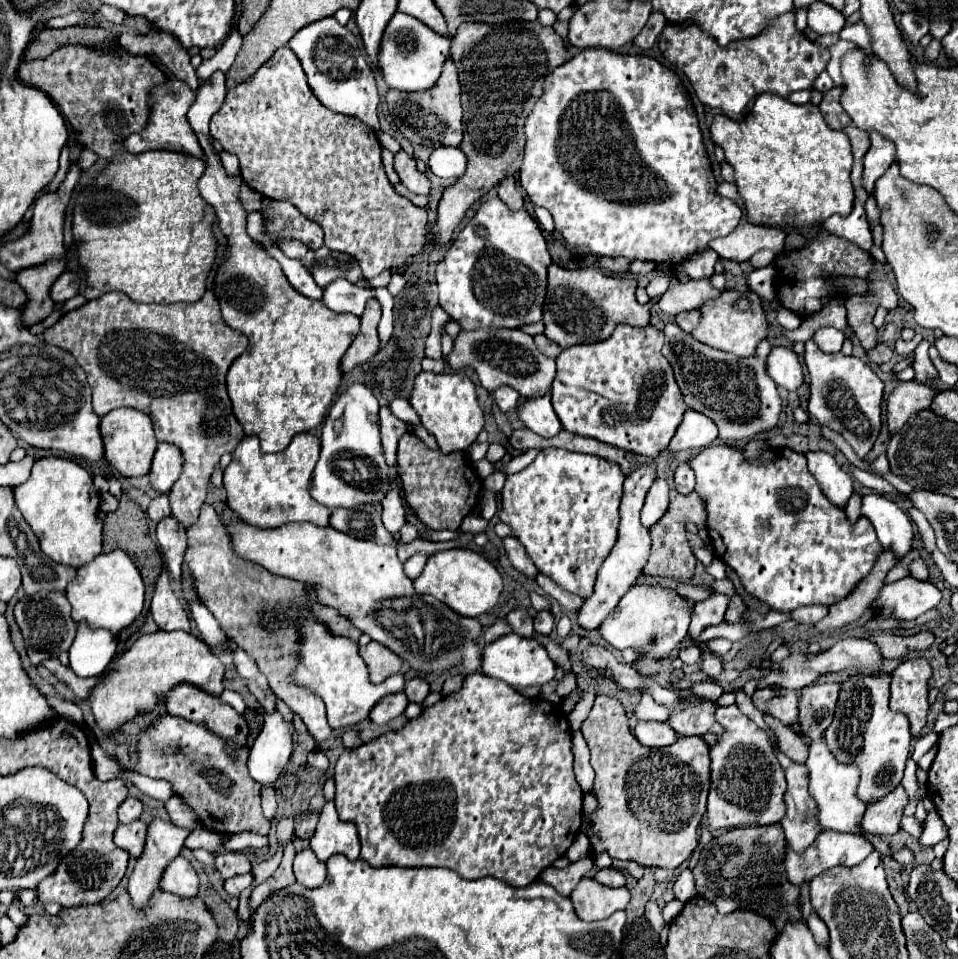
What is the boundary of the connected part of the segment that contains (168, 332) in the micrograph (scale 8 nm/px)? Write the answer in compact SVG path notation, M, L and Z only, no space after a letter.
M118 291L106 293L106 295L102 295L100 299L88 301L88 303L84 303L80 309L74 309L74 311L70 311L70 313L66 313L64 317L60 317L56 325L52 325L50 329L46 329L44 341L50 343L50 345L60 347L60 349L64 349L64 351L70 351L70 353L78 359L78 365L86 371L88 383L90 383L90 387L92 387L92 403L94 403L96 415L102 417L102 415L110 413L112 409L118 409L118 407L132 407L132 409L138 409L138 411L146 411L146 409L148 409L148 415L152 417L152 423L154 423L156 439L176 445L176 447L180 449L180 453L182 453L182 459L184 459L184 461L182 461L182 473L180 473L178 481L172 485L172 489L168 491L172 515L174 515L178 521L182 521L184 527L190 527L192 523L196 523L196 519L198 519L198 515L200 515L200 507L202 507L202 503L204 503L204 499L206 499L208 479L210 479L210 475L212 475L216 463L220 461L220 457L222 457L224 453L232 453L232 451L238 447L238 443L244 439L244 431L240 429L240 423L238 423L238 419L236 419L234 413L232 413L230 399L228 399L228 393L226 393L226 373L228 373L232 361L234 361L238 355L242 355L242 353L246 351L248 339L246 339L246 335L242 335L240 331L230 329L230 327L224 323L222 315L220 315L220 305L218 305L218 299L214 297L214 293L212 293L212 291L206 291L204 297L202 297L198 303L172 303L172 305L134 303L134 301L130 301L124 293L118 293Z

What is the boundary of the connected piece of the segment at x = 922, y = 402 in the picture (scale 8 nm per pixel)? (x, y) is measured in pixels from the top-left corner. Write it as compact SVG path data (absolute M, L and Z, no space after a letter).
M916 381L900 383L890 393L890 397L886 401L886 415L888 415L890 435L898 433L906 425L910 415L928 409L934 395L936 395L936 391L926 383L916 383Z

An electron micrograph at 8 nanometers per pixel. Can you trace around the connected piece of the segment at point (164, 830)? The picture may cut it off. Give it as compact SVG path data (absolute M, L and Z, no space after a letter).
M154 819L150 825L148 825L148 839L146 839L146 845L144 845L144 851L140 853L136 865L134 865L134 871L132 871L132 877L128 881L128 893L132 897L132 903L136 907L144 907L144 903L152 897L152 893L160 887L160 875L164 871L164 867L176 857L180 855L180 849L184 847L184 841L186 837L190 835L190 829L182 829L182 827L176 827L174 823L170 821L164 821L164 819Z

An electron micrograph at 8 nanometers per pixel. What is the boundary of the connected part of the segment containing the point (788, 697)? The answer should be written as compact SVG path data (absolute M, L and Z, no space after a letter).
M766 685L752 695L752 701L764 713L770 713L786 725L794 725L798 721L798 697L798 691L782 689L778 685Z

